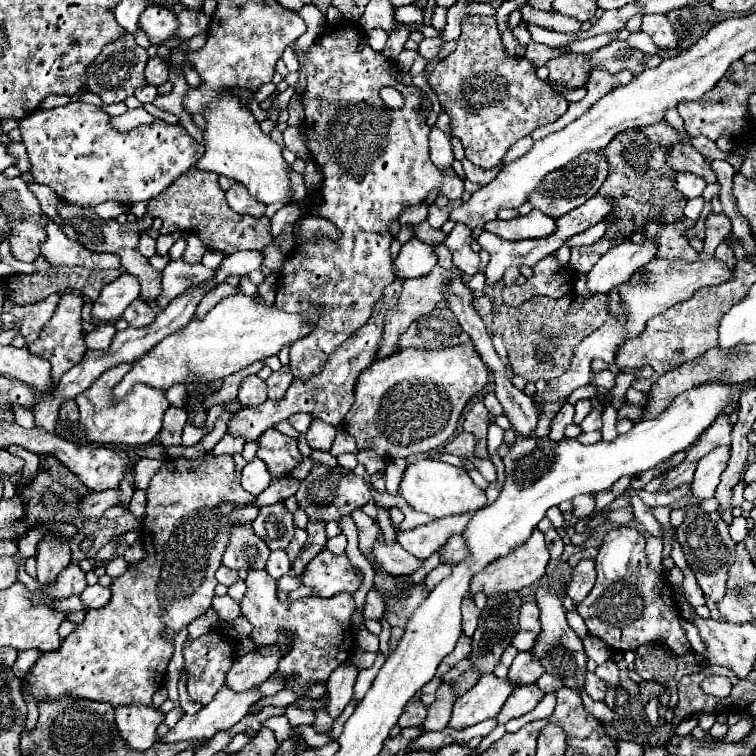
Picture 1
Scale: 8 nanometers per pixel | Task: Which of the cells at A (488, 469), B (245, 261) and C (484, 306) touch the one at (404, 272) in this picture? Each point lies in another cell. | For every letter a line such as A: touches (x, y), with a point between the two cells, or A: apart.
A: apart
B: apart
C: apart

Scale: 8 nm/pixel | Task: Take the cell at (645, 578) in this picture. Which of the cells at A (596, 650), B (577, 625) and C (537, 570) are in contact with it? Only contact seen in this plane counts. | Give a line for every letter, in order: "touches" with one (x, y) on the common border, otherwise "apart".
A: touches (601, 640)
B: touches (583, 620)
C: apart

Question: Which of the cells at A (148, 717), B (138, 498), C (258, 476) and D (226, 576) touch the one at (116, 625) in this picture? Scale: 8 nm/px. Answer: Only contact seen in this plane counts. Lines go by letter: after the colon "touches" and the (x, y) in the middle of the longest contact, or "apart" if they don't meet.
A: touches (133, 703)
B: touches (145, 505)
C: touches (245, 489)
D: touches (215, 575)

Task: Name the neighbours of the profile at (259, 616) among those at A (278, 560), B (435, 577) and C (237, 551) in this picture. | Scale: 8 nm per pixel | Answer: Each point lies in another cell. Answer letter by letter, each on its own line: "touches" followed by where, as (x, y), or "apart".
A: touches (270, 574)
B: apart
C: touches (256, 569)

